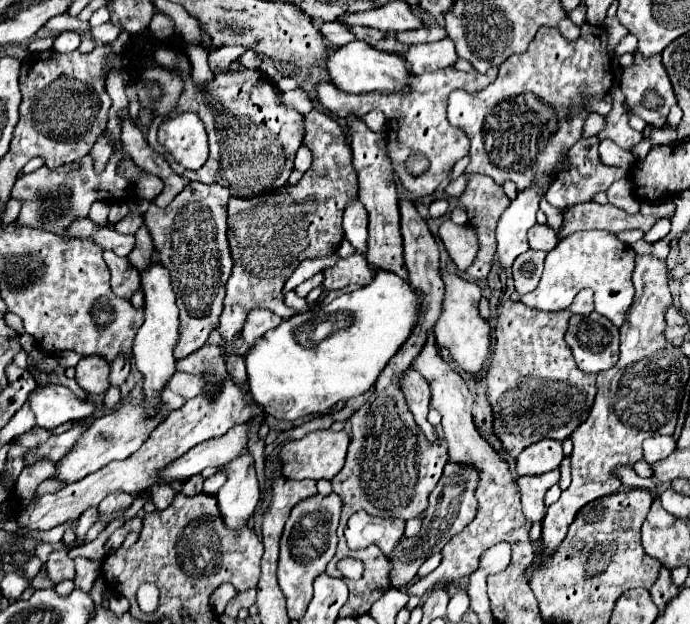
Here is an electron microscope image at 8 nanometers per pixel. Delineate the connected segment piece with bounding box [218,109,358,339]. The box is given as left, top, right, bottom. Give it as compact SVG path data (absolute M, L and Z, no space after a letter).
M312 109L306 115L306 147L312 151L312 167L304 173L304 177L298 181L298 185L286 185L284 187L284 203L272 203L272 205L262 205L266 203L262 197L232 197L228 203L228 243L230 243L230 255L234 259L232 275L226 283L226 299L224 299L224 309L220 315L218 331L224 339L232 339L244 325L246 315L256 309L270 309L282 319L292 317L294 313L284 305L284 299L280 295L284 281L292 275L292 271L310 257L330 257L336 253L344 239L342 231L342 211L348 201L348 197L356 197L358 191L358 179L352 169L352 151L350 145L346 143L346 135L342 127L332 119L330 115Z

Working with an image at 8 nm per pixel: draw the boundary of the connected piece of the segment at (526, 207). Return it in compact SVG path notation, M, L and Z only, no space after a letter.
M566 157L548 173L548 175L538 175L536 185L530 189L524 189L518 193L518 197L510 203L510 207L502 213L496 229L496 241L498 241L498 261L502 267L512 267L514 259L528 251L528 229L536 223L536 211L538 211L538 199L540 193L548 189L550 181L554 179L556 169L568 165Z

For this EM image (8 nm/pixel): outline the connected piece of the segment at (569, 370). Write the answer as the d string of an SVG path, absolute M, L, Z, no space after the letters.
M582 289L564 311L538 311L520 301L506 301L496 325L496 349L488 367L488 399L494 411L494 431L512 457L540 439L566 439L586 421L596 397L596 375L576 367L564 343L572 313L592 313L592 291Z

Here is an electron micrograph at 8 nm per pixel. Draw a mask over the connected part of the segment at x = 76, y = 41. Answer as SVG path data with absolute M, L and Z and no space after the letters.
M66 31L54 39L52 49L58 49L60 53L68 53L68 51L74 51L78 45L80 45L80 35L74 31Z

